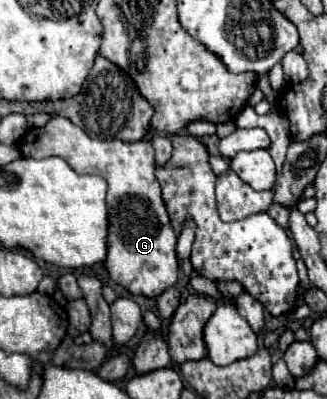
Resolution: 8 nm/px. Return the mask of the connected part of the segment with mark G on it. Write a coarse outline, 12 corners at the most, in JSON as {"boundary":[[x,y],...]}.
{"boundary":[[68,118],[20,150],[108,182],[106,268],[130,294],[178,284],[150,140],[92,140]]}

